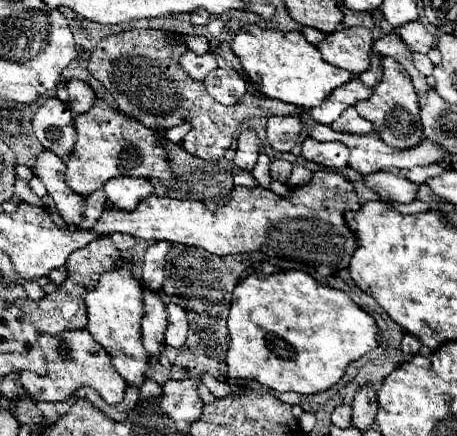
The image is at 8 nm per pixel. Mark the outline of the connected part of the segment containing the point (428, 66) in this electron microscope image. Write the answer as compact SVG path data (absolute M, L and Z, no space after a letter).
M414 53L414 67L416 67L422 75L432 77L432 69L434 69L434 65L432 65L432 61L430 61L426 55L422 55L422 53Z

